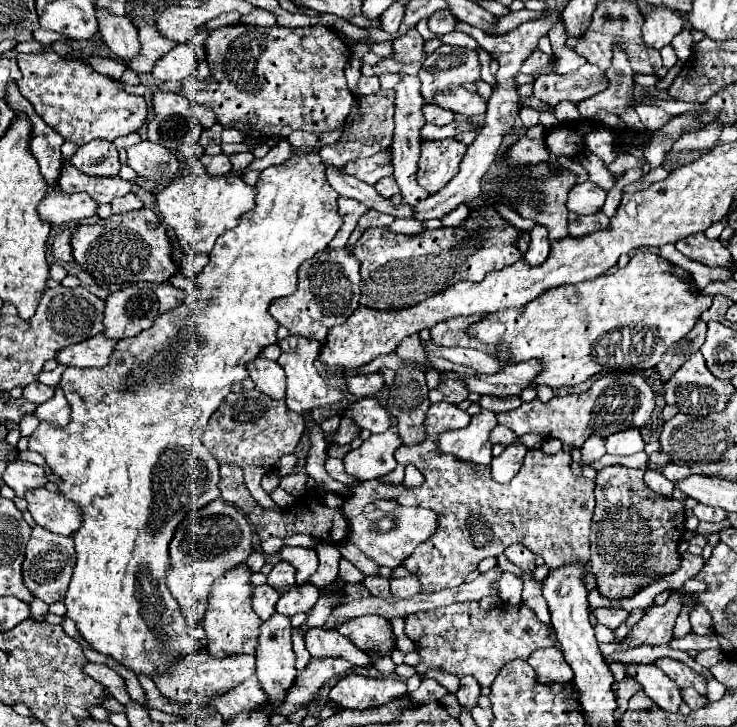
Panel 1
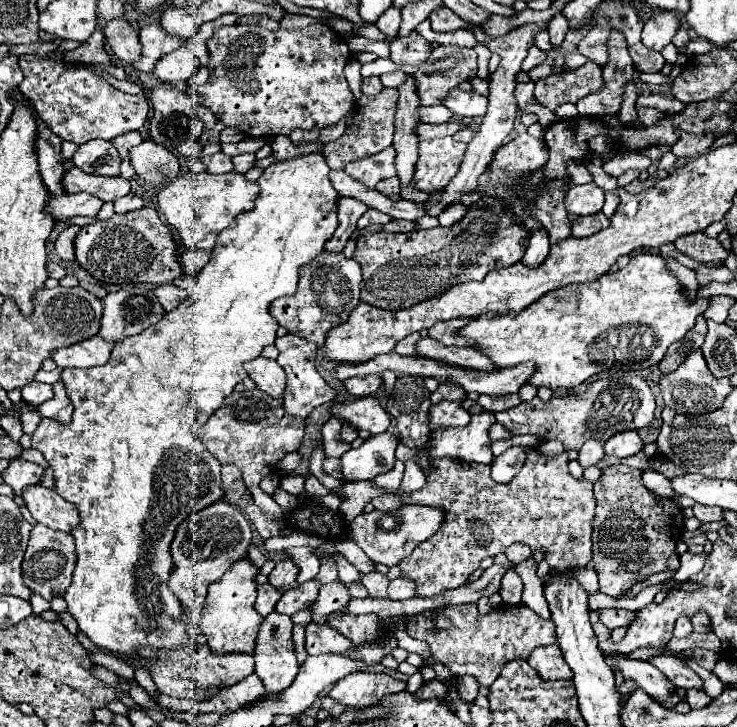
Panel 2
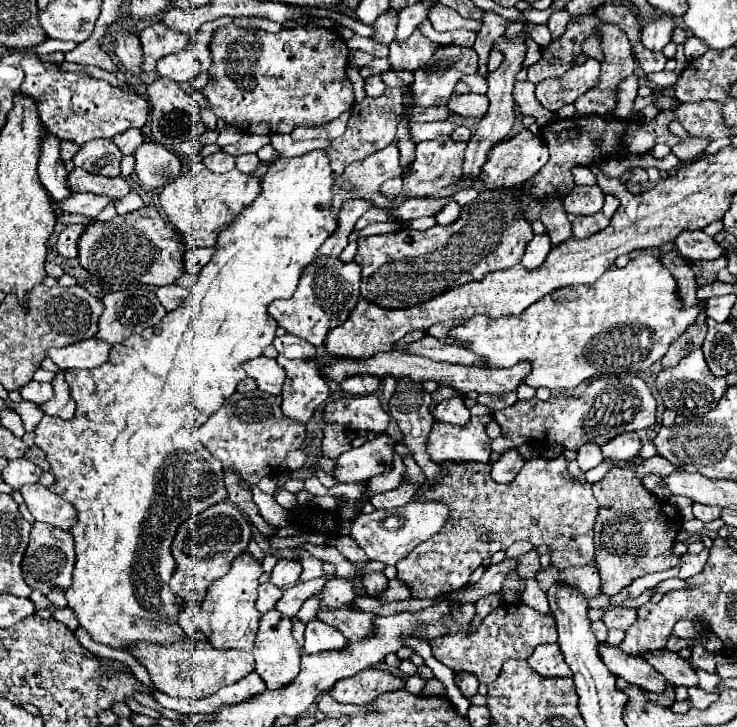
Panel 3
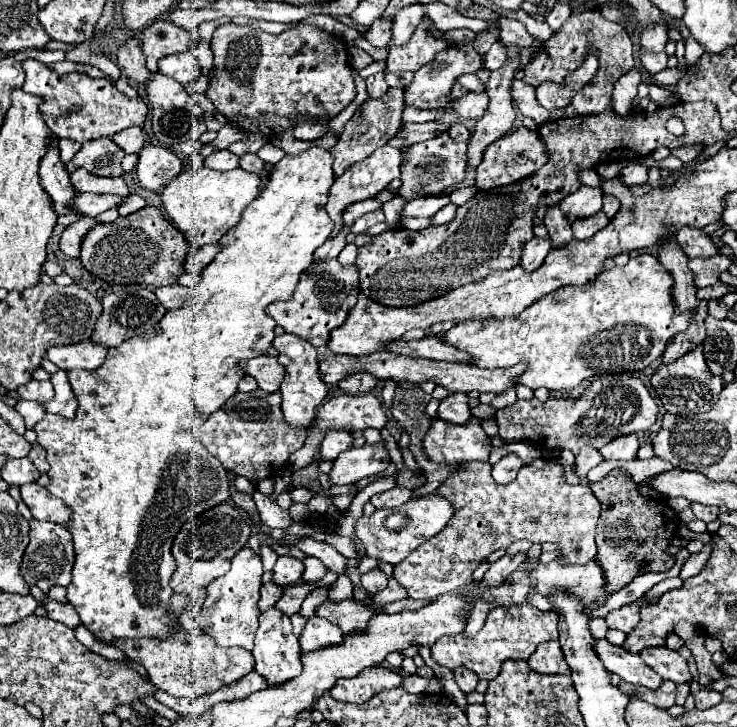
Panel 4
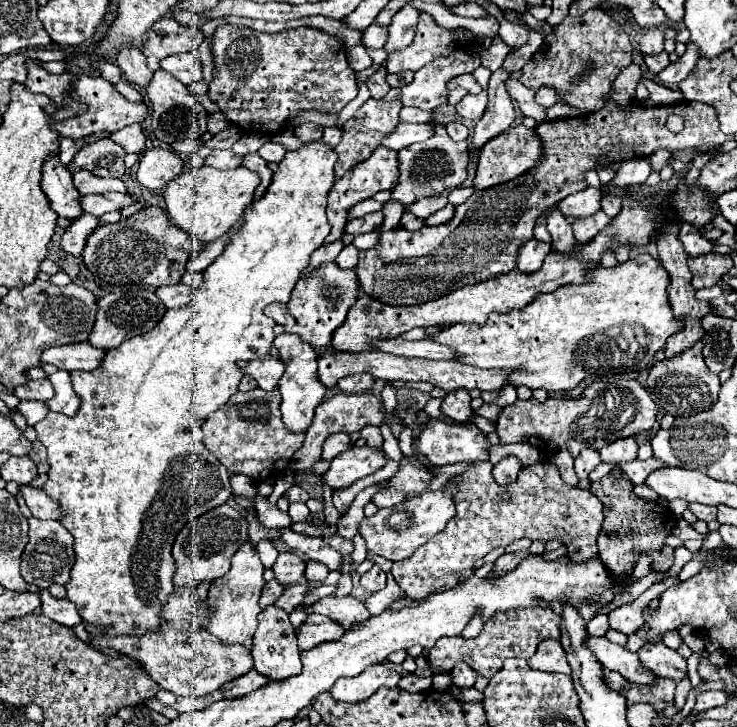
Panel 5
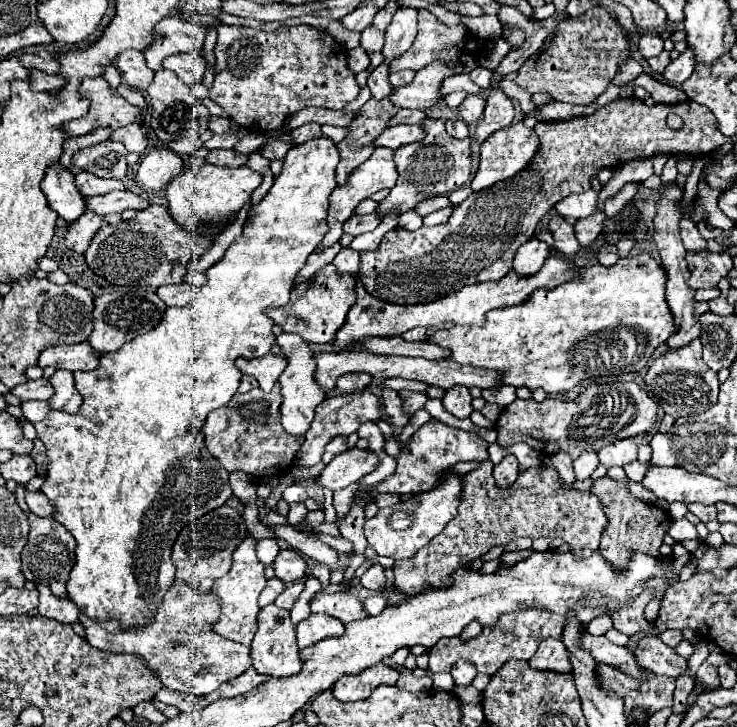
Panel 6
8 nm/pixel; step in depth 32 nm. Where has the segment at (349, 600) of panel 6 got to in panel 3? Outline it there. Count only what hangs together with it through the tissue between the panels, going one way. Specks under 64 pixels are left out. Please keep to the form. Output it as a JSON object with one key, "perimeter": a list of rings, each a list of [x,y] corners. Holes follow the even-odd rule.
{"perimeter":[[[348,602],[336,610],[318,610],[318,616],[324,622],[336,626],[346,638],[358,640],[358,638],[364,638],[370,634],[374,614],[372,612],[360,612]]]}

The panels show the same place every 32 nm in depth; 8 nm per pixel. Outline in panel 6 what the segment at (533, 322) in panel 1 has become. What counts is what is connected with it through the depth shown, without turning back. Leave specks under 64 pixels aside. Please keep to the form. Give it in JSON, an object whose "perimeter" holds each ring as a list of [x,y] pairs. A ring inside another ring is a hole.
{"perimeter":[[[650,254],[620,258],[614,266],[594,264],[580,268],[576,280],[568,280],[556,288],[534,290],[528,300],[518,306],[490,310],[480,328],[452,326],[434,332],[428,340],[450,350],[446,360],[498,372],[500,384],[512,384],[516,388],[526,386],[532,392],[542,388],[548,394],[562,394],[582,380],[604,374],[638,372],[648,364],[654,348],[674,334],[674,320],[664,298],[664,282],[666,274]]]}

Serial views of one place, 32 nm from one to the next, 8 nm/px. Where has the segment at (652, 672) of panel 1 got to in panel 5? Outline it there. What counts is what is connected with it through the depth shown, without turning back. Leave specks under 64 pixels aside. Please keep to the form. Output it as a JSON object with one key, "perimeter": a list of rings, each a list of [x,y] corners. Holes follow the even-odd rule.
{"perimeter":[[[588,636],[588,640],[584,644],[586,644],[586,648],[592,650],[592,654],[598,658],[600,664],[604,664],[610,670],[620,672],[624,678],[638,682],[638,684],[650,684],[654,680],[654,674],[648,672],[646,668],[642,668],[640,660],[634,652],[612,644],[608,638]]]}

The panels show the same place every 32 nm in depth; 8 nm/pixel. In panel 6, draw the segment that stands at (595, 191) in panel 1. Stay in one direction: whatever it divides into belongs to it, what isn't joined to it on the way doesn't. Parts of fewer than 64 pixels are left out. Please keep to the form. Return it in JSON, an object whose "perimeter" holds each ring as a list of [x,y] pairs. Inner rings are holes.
{"perimeter":[[[588,190],[588,192],[582,192],[582,194],[576,194],[576,196],[566,196],[564,200],[560,200],[560,204],[556,204],[556,212],[564,218],[574,218],[574,220],[580,220],[580,218],[586,218],[594,212],[596,208],[596,200],[598,200],[598,194],[594,190]]]}

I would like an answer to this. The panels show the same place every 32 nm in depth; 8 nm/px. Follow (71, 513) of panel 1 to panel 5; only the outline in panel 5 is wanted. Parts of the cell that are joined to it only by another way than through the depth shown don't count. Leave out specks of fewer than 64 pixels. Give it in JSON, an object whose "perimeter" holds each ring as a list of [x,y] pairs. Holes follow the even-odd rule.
{"perimeter":[[[22,486],[22,494],[24,494],[24,500],[32,512],[32,516],[36,518],[52,518],[52,520],[58,520],[60,518],[60,506],[56,504],[56,500],[48,498],[46,492],[42,488],[30,488],[30,486]]]}

